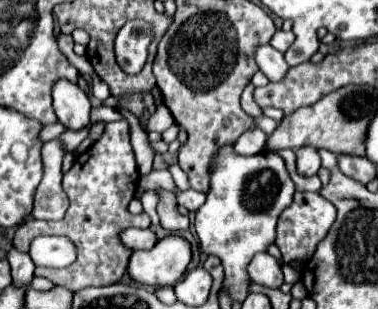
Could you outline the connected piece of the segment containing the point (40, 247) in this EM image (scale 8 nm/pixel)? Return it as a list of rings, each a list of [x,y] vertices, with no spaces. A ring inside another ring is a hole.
[[[37,237],[29,247],[29,255],[35,267],[63,268],[76,260],[76,248],[65,237]],[[43,259],[45,259],[44,265]]]

